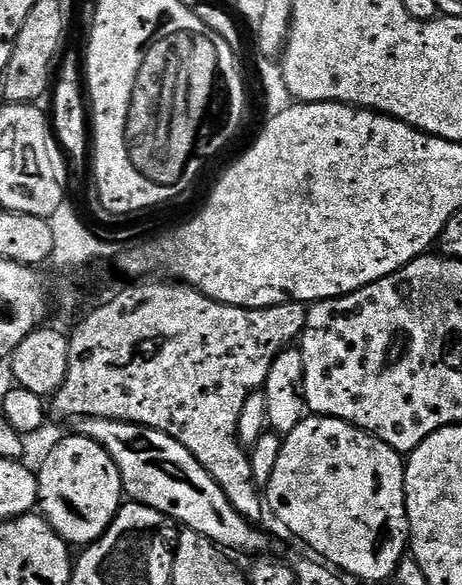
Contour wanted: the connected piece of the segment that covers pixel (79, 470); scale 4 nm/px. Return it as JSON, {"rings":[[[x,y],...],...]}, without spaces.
{"rings":[[[71,433],[62,439],[46,455],[42,468],[36,471],[38,481],[38,504],[43,519],[47,519],[57,535],[67,543],[89,545],[96,542],[112,525],[124,502],[124,492],[120,481],[120,469],[116,469],[116,461],[99,443],[77,433]]]}

